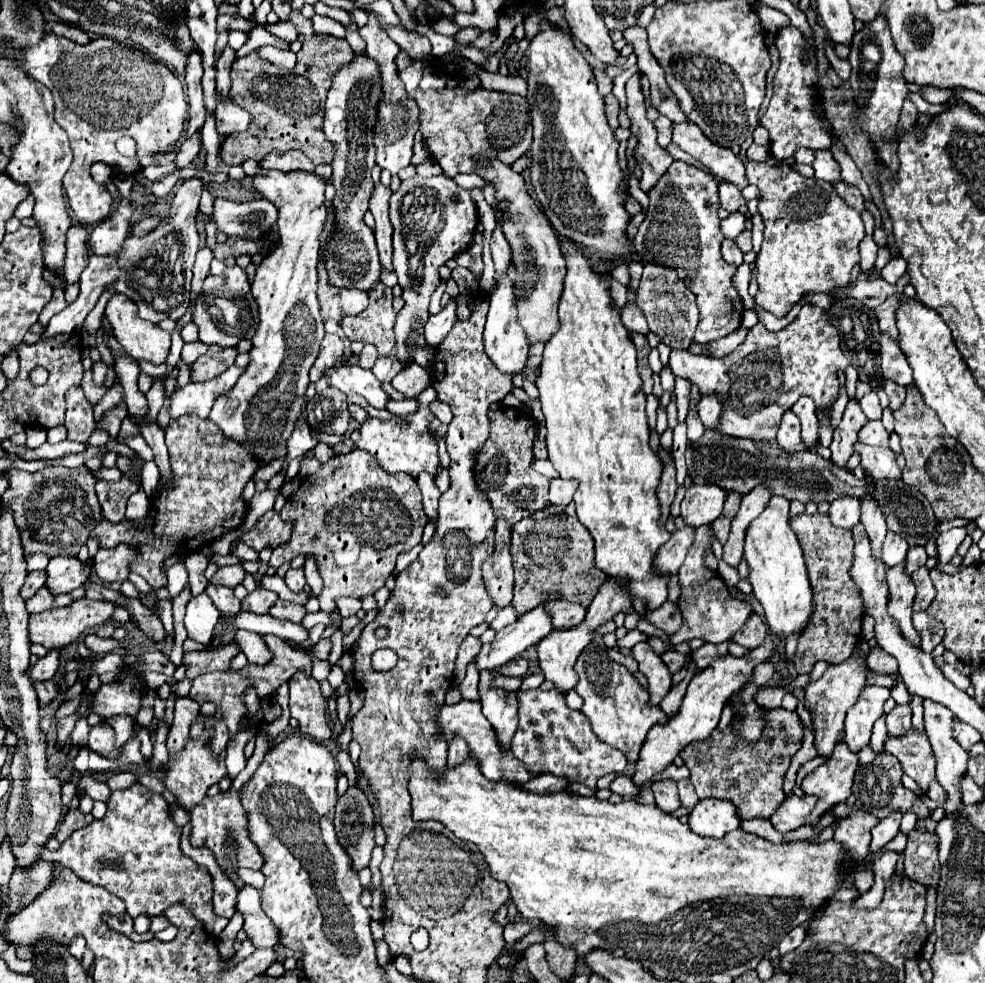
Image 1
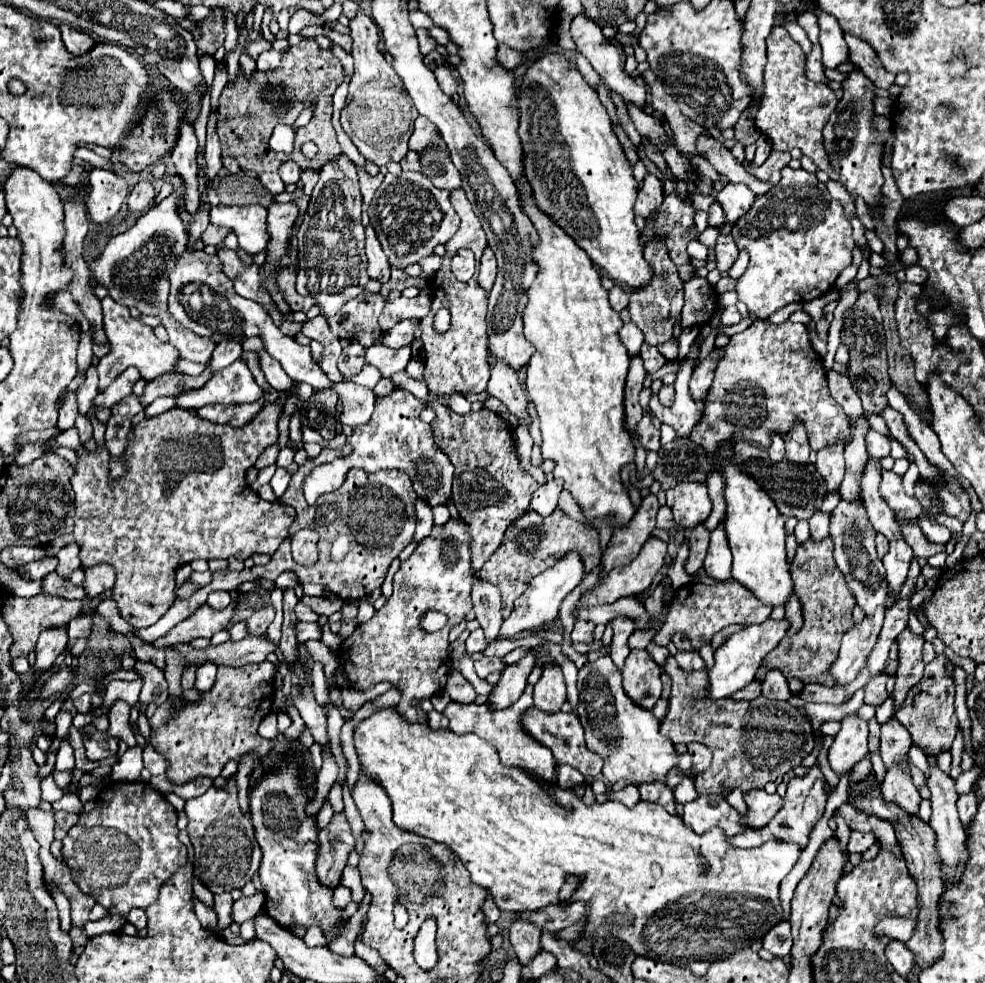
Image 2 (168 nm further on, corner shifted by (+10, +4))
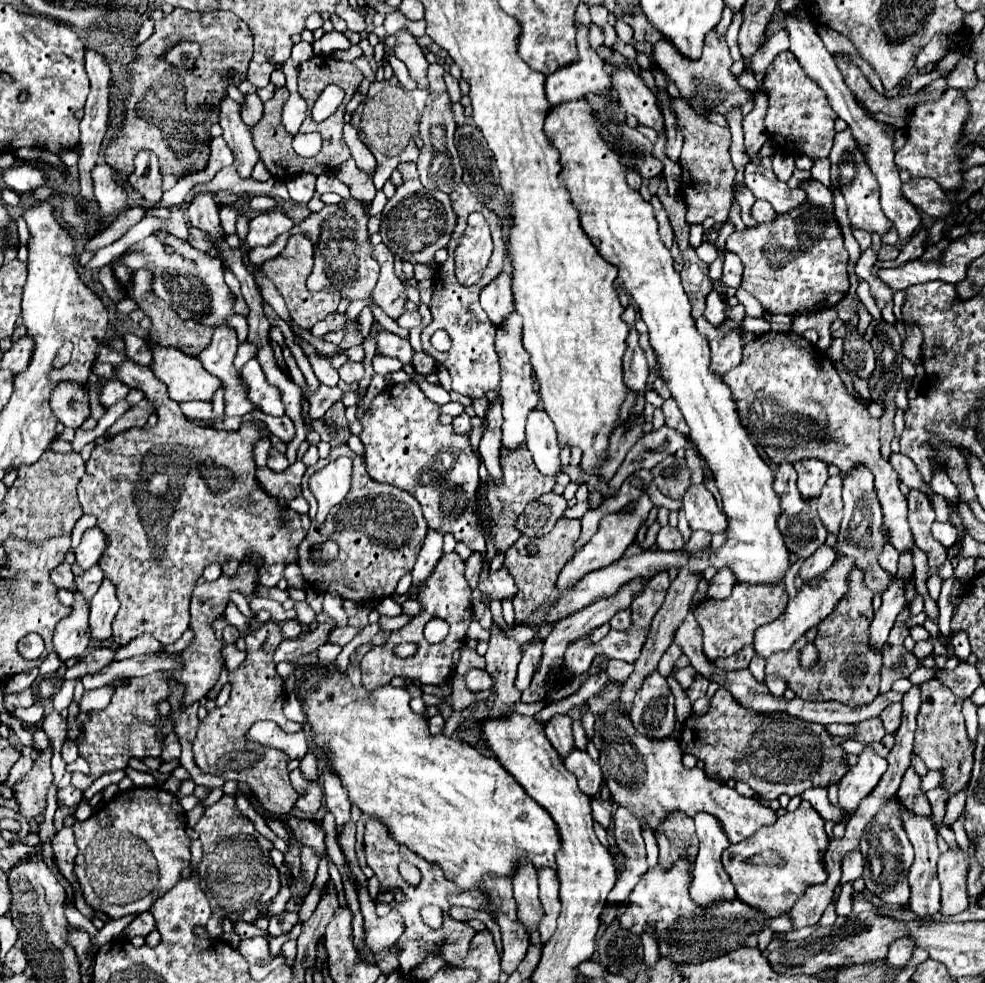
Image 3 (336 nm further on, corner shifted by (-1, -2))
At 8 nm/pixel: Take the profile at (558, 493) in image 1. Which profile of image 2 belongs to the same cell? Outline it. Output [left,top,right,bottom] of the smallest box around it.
[530,480,562,516]

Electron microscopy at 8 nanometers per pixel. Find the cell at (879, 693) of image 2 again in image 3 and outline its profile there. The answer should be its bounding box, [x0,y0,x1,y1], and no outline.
[881,702,901,734]

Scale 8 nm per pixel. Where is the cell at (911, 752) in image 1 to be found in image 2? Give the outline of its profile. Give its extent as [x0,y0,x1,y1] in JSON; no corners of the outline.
[882,762,922,814]

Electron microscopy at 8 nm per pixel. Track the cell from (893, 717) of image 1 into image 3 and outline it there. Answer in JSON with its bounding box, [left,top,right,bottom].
[897,768,931,818]

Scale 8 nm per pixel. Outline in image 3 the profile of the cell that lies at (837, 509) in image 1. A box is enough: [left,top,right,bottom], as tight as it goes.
[799,546,837,582]

